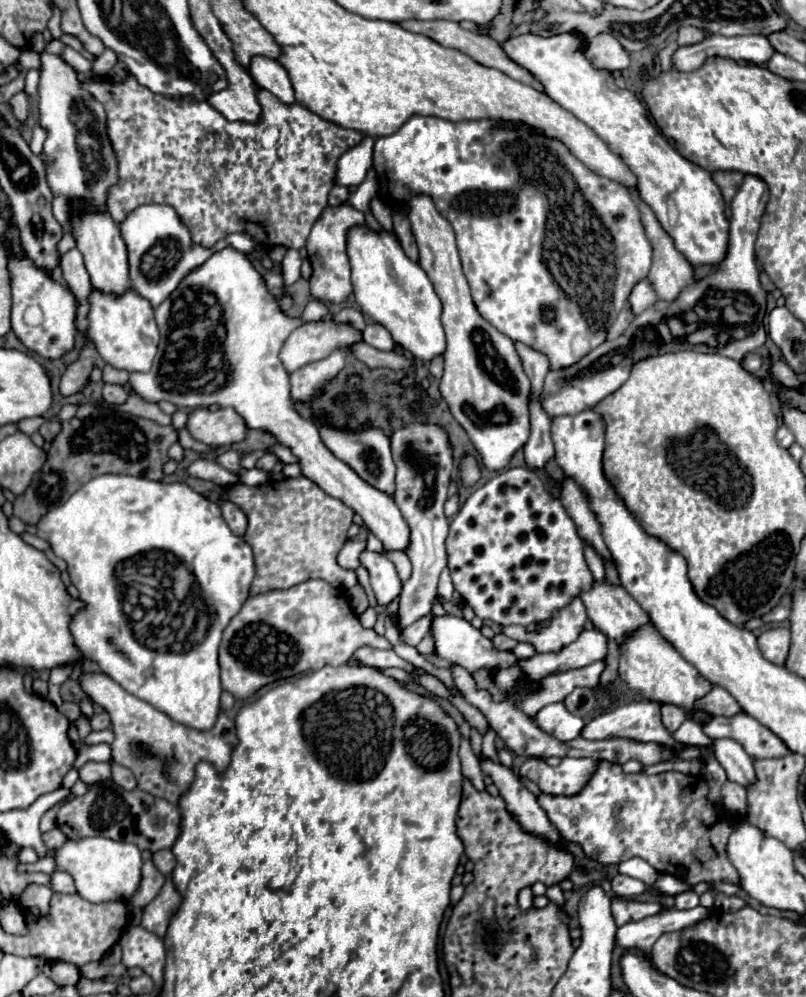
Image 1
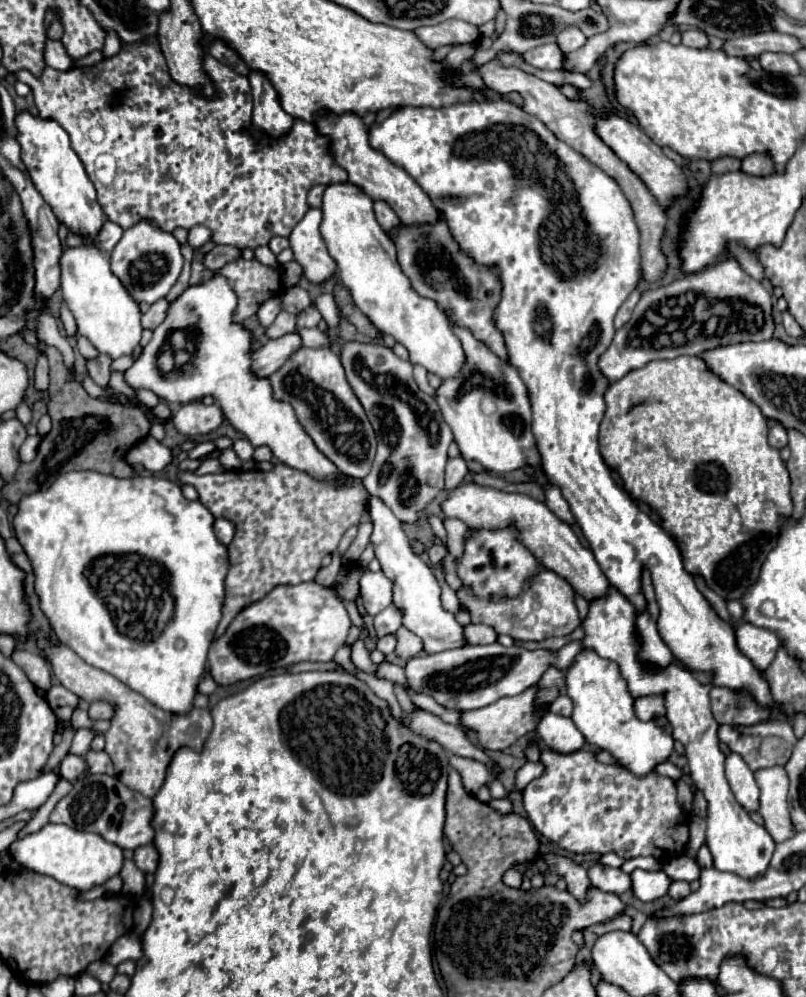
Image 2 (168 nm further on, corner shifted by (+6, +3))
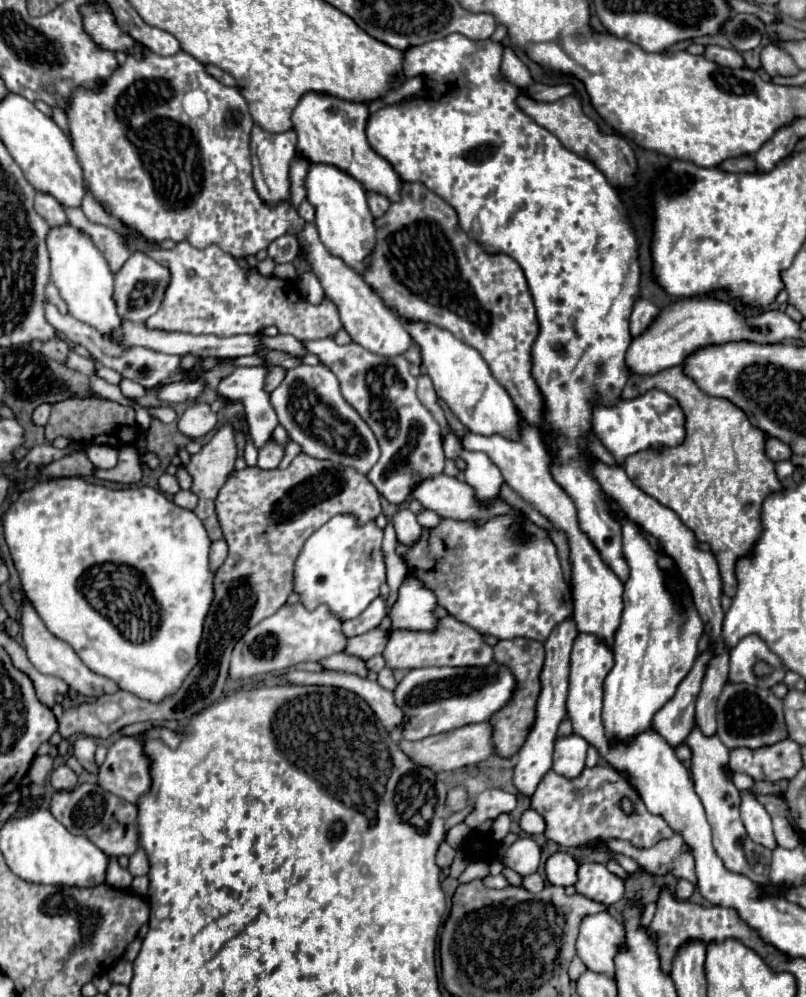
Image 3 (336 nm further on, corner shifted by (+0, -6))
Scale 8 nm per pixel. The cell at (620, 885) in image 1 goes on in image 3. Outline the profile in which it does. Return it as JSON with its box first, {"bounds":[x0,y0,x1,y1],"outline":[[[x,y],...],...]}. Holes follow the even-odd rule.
{"bounds":[574,863,624,905],"outline":[[[582,863],[578,867],[578,881],[574,887],[576,893],[604,905],[612,905],[624,897],[622,879],[612,875],[606,865],[600,863]]]}

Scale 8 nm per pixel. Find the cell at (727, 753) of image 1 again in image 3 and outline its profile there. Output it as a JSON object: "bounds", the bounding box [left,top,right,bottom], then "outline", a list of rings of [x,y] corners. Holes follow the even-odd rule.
{"bounds":[740,791,776,851],"outline":[[[742,791],[742,805],[740,805],[740,815],[744,821],[744,827],[750,835],[750,839],[770,851],[774,851],[776,839],[772,833],[772,821],[770,815],[766,813],[764,805],[760,805],[750,791]]]}

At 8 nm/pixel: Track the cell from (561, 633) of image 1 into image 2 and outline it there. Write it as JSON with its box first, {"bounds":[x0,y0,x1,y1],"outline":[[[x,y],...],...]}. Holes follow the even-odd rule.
{"bounds":[458,568,582,642],"outline":[[[542,568],[542,572],[538,574],[538,580],[534,580],[534,586],[514,600],[500,600],[500,602],[474,600],[464,588],[458,590],[458,598],[460,598],[460,604],[468,608],[474,624],[488,624],[498,634],[508,634],[520,642],[542,642],[546,638],[566,636],[582,624],[578,616],[578,608],[574,604],[574,590],[556,572],[550,572],[546,568]]]}

